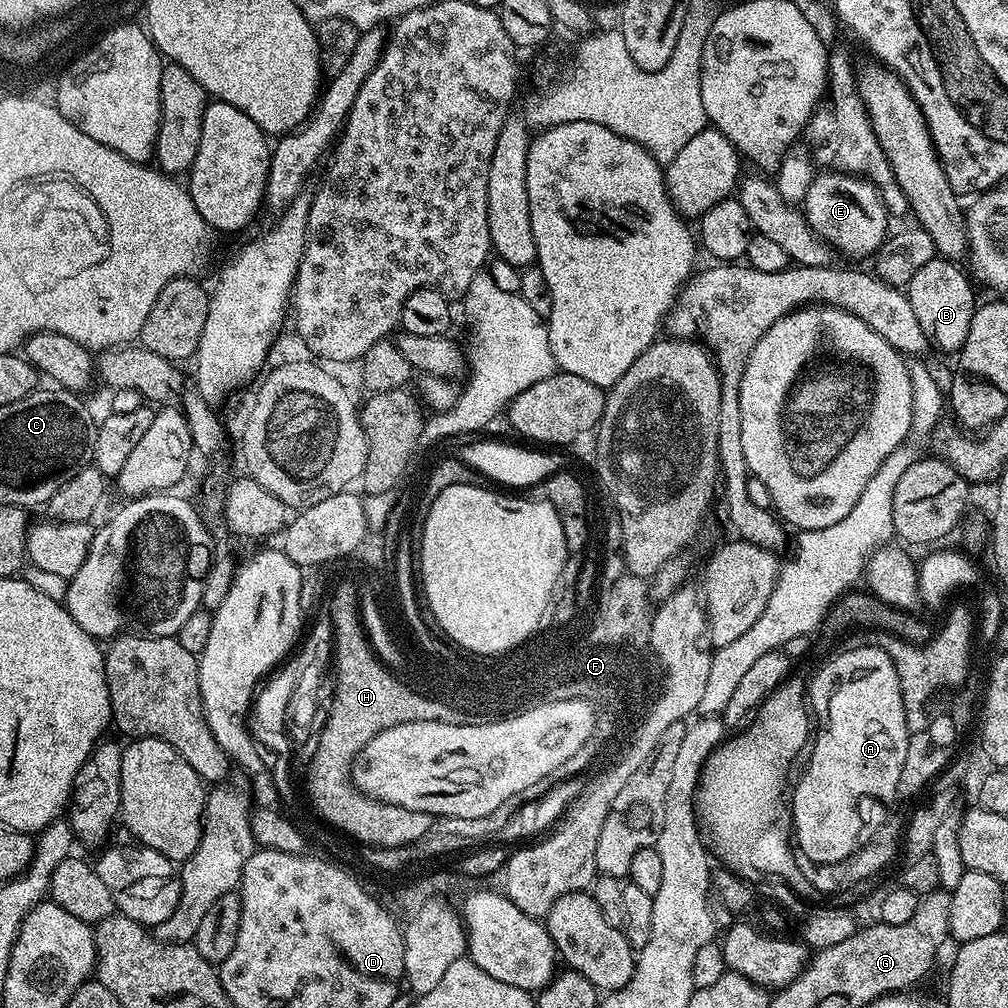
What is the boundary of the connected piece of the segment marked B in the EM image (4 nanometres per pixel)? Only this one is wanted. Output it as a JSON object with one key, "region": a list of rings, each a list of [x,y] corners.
{"region":[[[937,258],[920,267],[918,274],[914,274],[906,285],[908,301],[910,306],[914,306],[918,326],[922,326],[928,336],[929,345],[952,354],[959,353],[960,347],[966,342],[966,334],[970,334],[970,318],[974,318],[978,307],[978,299],[972,293],[973,281],[969,273],[964,273],[960,267],[959,263]]]}

